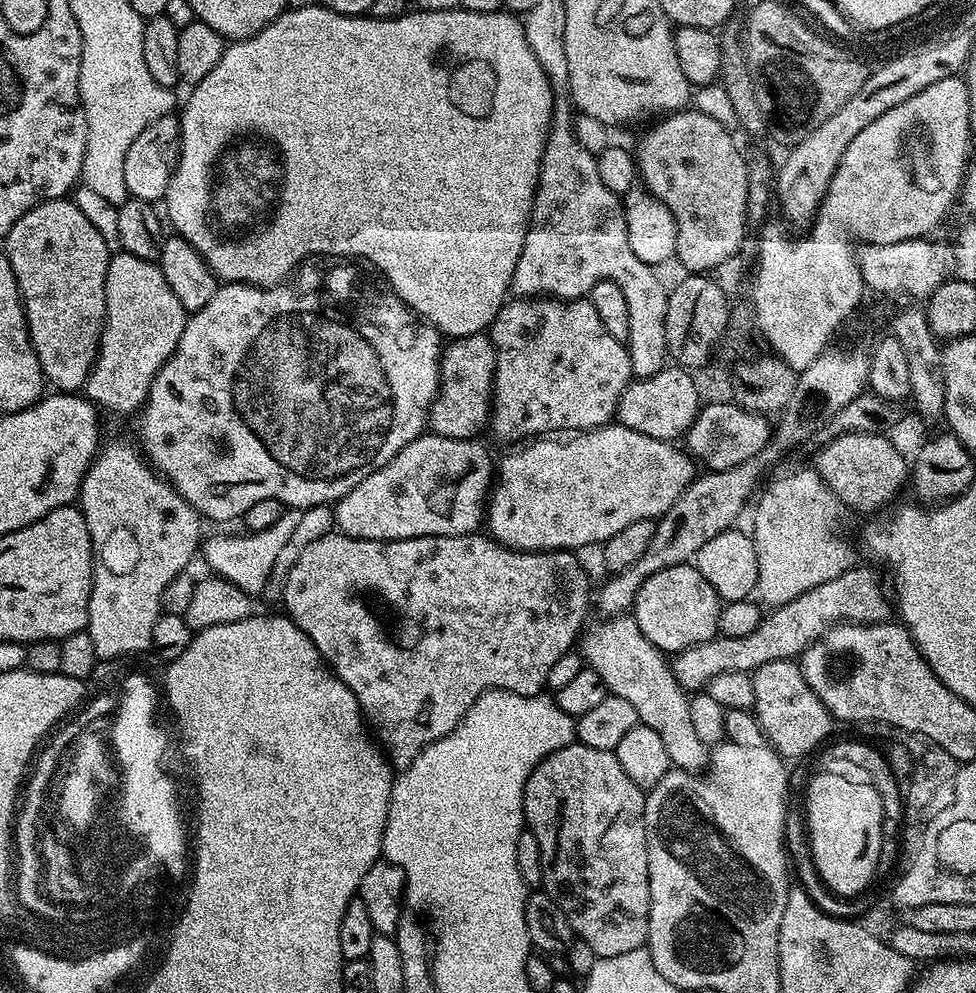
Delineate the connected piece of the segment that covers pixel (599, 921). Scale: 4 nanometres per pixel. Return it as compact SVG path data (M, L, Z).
M573 742L562 750L554 750L530 774L524 787L524 823L527 831L538 838L538 850L542 850L542 890L554 902L558 902L558 910L570 918L573 933L594 950L599 958L614 958L614 954L630 954L630 950L638 950L648 943L648 919L650 918L650 870L648 869L648 847L646 846L646 826L644 825L645 789L639 788L622 770L615 752L594 750L594 746L586 746Z

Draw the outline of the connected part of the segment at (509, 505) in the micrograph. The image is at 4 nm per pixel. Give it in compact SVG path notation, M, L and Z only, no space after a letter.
M613 422L563 438L552 434L512 446L494 468L494 487L486 505L486 528L493 540L515 552L581 550L587 544L603 545L618 530L639 520L655 521L668 512L698 476L698 465L683 447L650 438Z

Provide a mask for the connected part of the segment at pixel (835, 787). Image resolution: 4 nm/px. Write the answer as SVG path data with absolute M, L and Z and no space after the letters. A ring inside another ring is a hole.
M820 772L808 784L806 832L810 837L812 858L816 862L816 871L820 873L821 880L838 896L861 895L865 891L863 888L871 882L872 875L877 875L880 866L882 826L884 825L882 798L872 784L863 779L860 780L839 776L836 772Z

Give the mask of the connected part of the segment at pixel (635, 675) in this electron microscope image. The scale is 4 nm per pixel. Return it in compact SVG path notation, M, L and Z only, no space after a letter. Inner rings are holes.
M635 615L609 616L583 633L583 663L602 678L611 695L626 698L638 710L641 724L650 726L666 745L668 763L676 770L700 770L707 765L710 748L694 731L690 716L689 693L676 680L665 653L642 634ZM588 632L588 633L587 633ZM665 660L665 661L664 661Z

